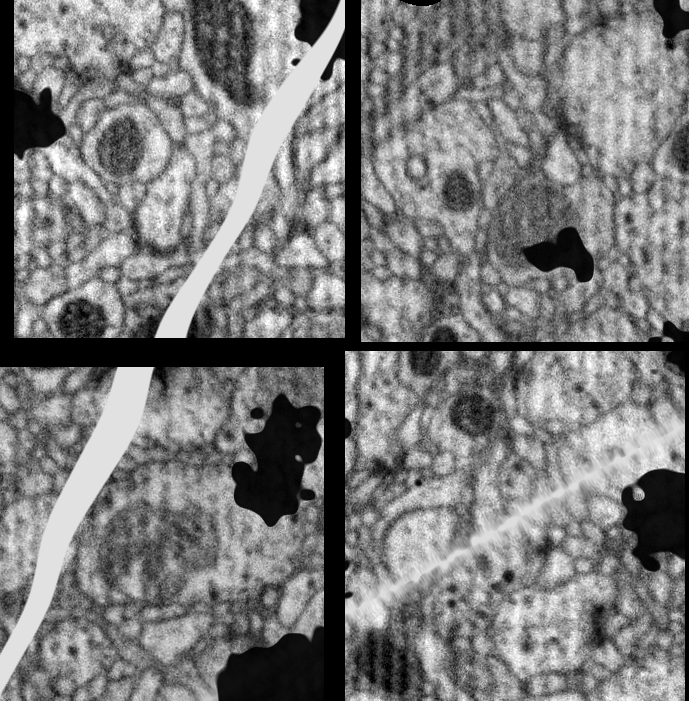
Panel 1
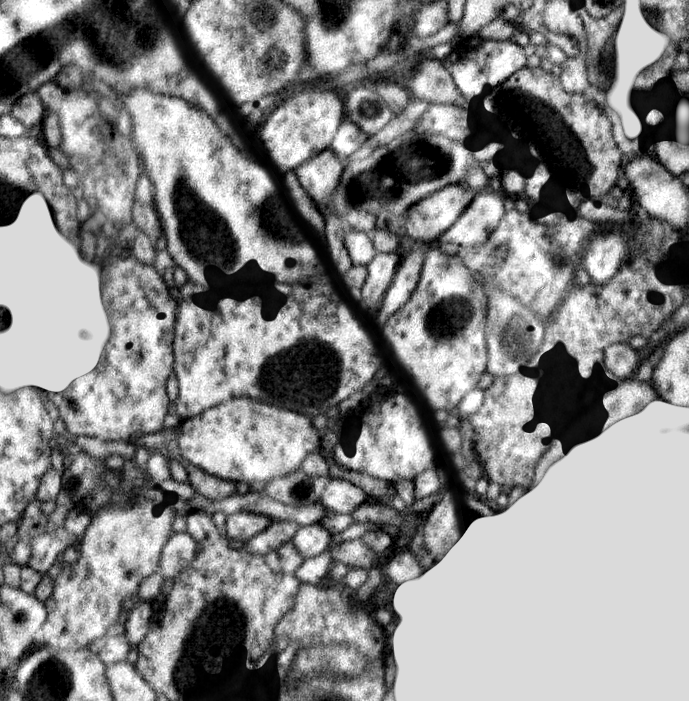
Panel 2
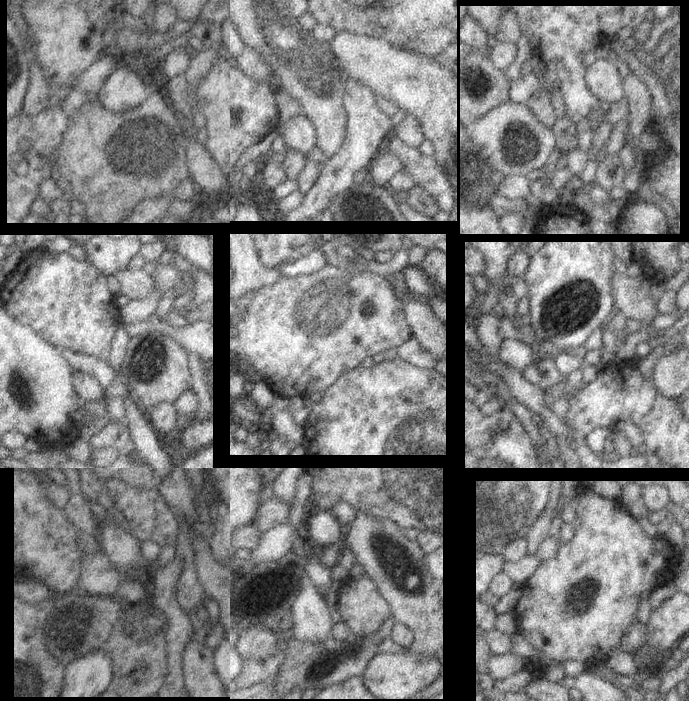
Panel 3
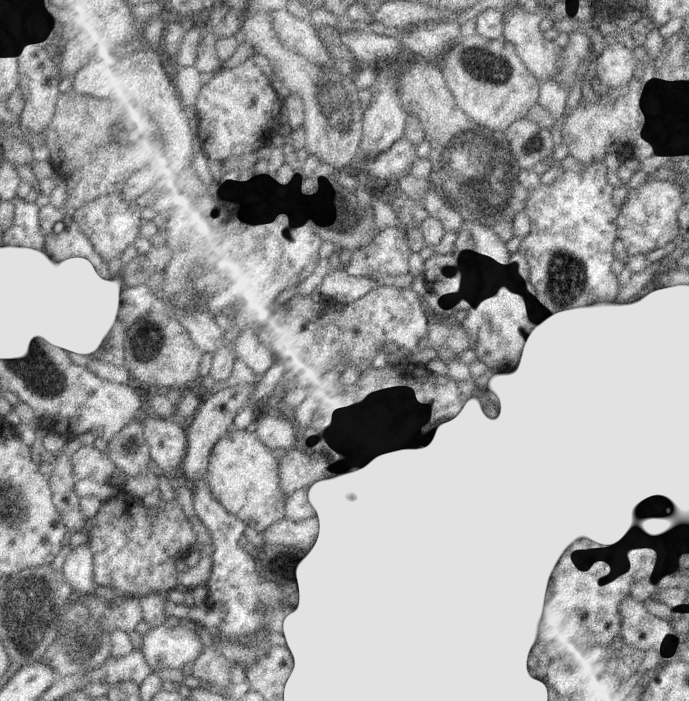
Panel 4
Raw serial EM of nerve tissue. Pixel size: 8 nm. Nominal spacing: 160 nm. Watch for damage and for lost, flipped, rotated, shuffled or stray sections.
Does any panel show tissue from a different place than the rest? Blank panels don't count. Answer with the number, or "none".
2

